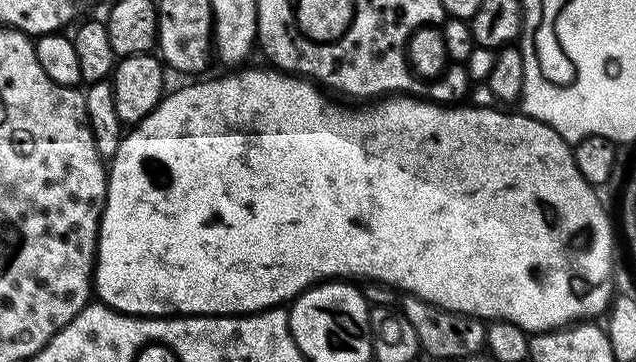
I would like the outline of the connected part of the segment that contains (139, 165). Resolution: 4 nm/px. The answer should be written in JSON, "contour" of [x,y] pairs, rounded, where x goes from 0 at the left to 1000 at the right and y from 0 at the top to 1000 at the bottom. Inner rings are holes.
{"contour":[[[437,191],[420,196],[371,193],[371,207],[357,207],[352,218],[325,218],[321,229],[300,224],[296,240],[283,251],[258,260],[250,279],[250,293],[225,326],[220,340],[211,343],[206,362],[192,376],[187,409],[181,414],[171,450],[168,489],[168,564],[162,569],[162,602],[156,608],[156,677],[149,721],[146,762],[146,804],[154,834],[187,859],[192,870],[223,870],[226,876],[292,876],[297,870],[398,870],[410,859],[425,859],[440,843],[456,840],[484,793],[497,790],[509,776],[566,776],[564,771],[585,771],[590,782],[610,782],[623,793],[627,809],[654,815],[689,848],[717,859],[726,870],[748,870],[761,887],[783,887],[805,892],[830,920],[844,914],[869,914],[874,903],[888,903],[899,892],[928,884],[942,876],[956,856],[964,823],[961,804],[961,713],[967,704],[967,660],[961,652],[961,616],[954,608],[954,583],[942,564],[936,541],[937,519],[914,489],[904,453],[899,409],[863,345],[847,329],[833,329],[832,320],[811,312],[802,318],[797,307],[777,307],[772,296],[722,296],[728,290],[698,290],[689,279],[673,279],[665,268],[648,268],[638,257],[597,271],[582,290],[558,290],[538,296],[525,285],[506,238],[497,235],[486,218],[453,207]]]}

